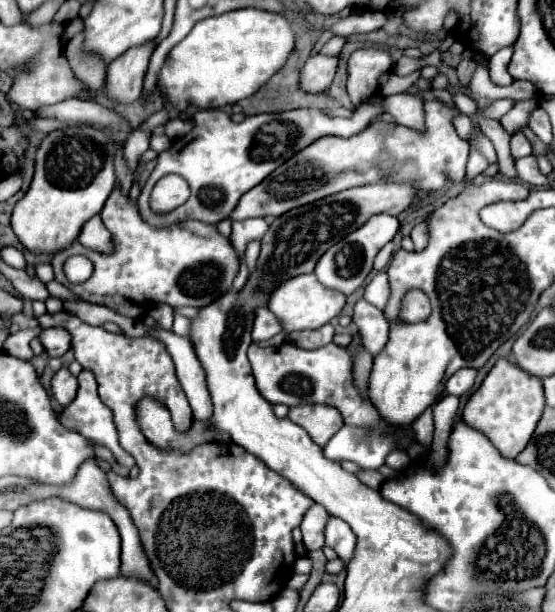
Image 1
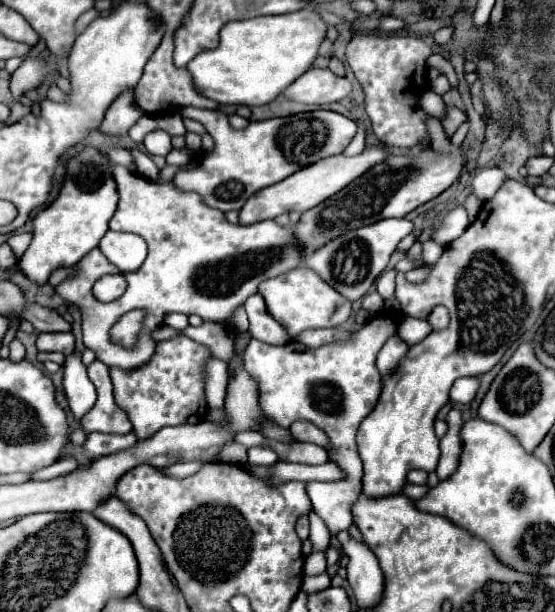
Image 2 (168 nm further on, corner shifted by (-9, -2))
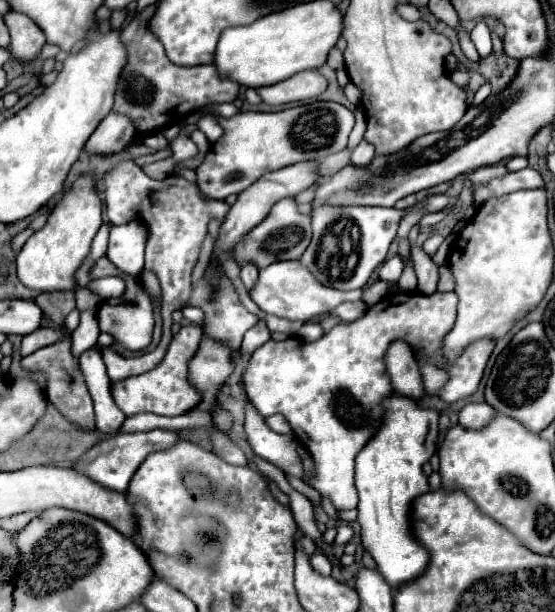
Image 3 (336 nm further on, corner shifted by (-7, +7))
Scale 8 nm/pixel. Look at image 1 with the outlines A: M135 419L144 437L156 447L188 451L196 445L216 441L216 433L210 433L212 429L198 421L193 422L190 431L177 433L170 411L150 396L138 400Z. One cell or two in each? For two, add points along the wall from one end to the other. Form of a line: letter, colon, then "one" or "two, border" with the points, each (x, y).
A: one

